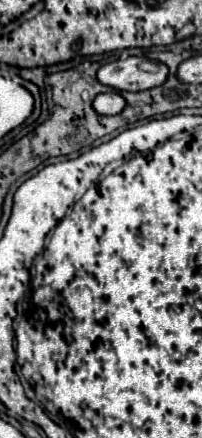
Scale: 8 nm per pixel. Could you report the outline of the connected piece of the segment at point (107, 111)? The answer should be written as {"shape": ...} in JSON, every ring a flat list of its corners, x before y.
{"shape":[[102,93,94,99,92,105,100,115,118,115,124,111,126,101,120,93]]}

